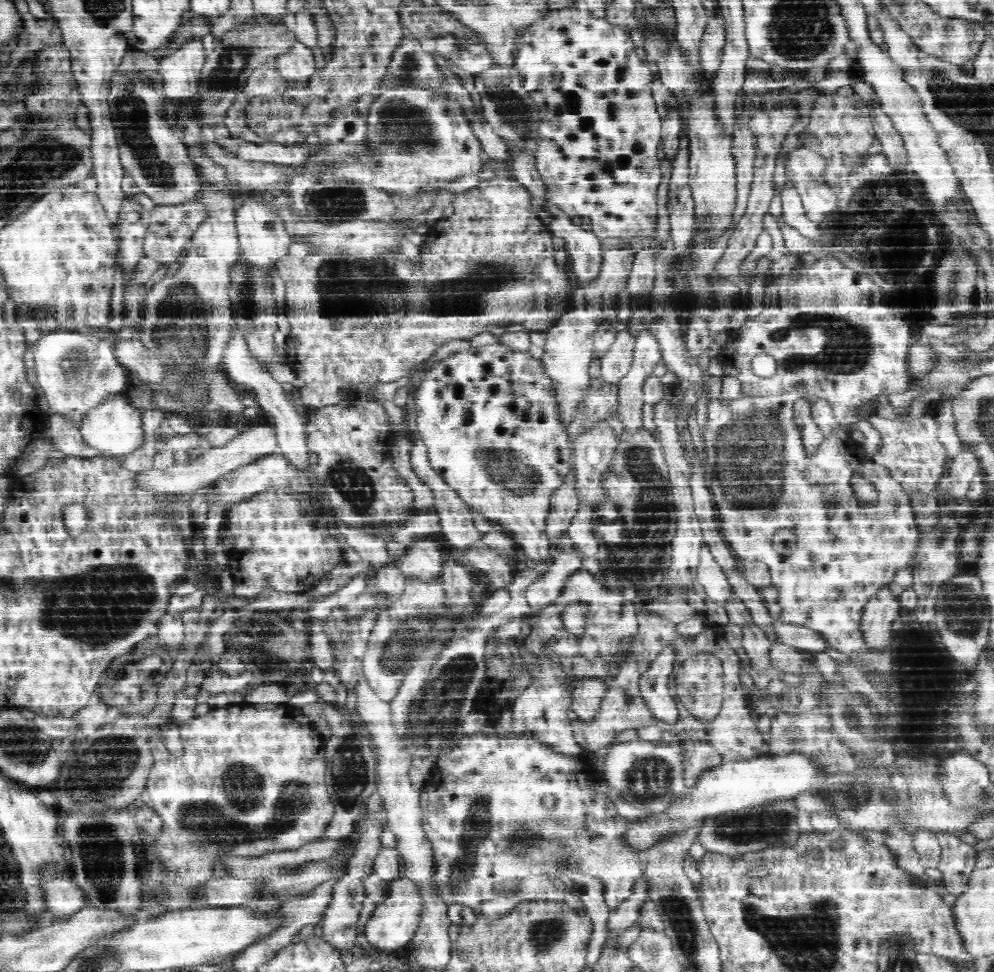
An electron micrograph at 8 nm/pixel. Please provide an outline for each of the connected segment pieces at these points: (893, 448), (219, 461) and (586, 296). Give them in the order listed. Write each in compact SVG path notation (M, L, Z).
M929 409L924 416L910 421L886 419L874 413L862 419L866 419L882 433L882 442L872 460L890 468L892 476L896 476L896 480L900 480L908 492L930 492L938 478L944 474L944 464L949 460L945 448L938 442L932 410Z
M254 425L251 428L243 427L240 436L228 442L227 446L222 448L207 447L196 459L190 459L188 464L176 462L167 469L153 469L150 472L144 472L139 480L142 480L144 485L159 489L162 492L190 492L192 488L202 488L204 484L214 482L222 474L227 474L240 466L251 464L257 459L265 459L272 454L280 454L276 444L274 426Z
M604 248L602 266L598 266L598 274L572 290L574 304L590 302L590 304L616 304L616 296L627 285L626 281L632 268L634 251L626 248Z

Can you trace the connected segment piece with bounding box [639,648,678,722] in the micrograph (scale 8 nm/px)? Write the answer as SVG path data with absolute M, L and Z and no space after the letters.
M670 648L662 650L662 654L652 662L650 670L640 680L640 692L650 706L652 714L660 720L674 722L678 718L676 704L668 694L668 678L672 674L672 660L674 652Z

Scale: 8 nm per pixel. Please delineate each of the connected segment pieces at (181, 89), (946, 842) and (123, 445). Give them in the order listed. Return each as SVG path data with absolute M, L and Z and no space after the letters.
M188 36L188 40L170 52L170 56L159 60L163 92L170 98L194 96L205 60L201 38L202 36Z
M936 834L941 846L941 861L937 868L943 873L943 889L955 896L966 887L969 874L975 869L978 850L958 834Z
M123 394L113 396L110 400L91 408L80 431L83 440L90 448L100 452L104 457L113 458L120 465L126 463L128 456L134 455L148 442L142 410L134 408Z

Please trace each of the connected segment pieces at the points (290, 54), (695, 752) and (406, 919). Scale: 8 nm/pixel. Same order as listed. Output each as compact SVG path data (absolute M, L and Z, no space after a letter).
M295 38L288 51L277 57L280 72L288 80L300 80L308 82L316 68L316 56L314 50Z
M682 738L680 750L684 752L680 756L680 766L682 766L682 774L687 785L696 780L697 773L704 772L714 764L720 764L722 760L720 754L712 748L712 744L700 742L700 740Z
M398 879L391 883L389 897L379 905L376 904L372 916L366 922L364 936L371 946L369 952L398 953L411 943L411 939L419 926L420 897L416 893L416 887L412 881Z

